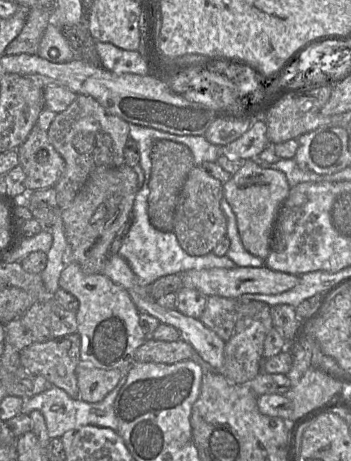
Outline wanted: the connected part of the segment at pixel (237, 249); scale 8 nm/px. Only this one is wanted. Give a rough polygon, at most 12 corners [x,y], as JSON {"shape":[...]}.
{"shape":[[226,198],[221,208],[227,219],[226,253],[238,267],[263,267],[265,260],[245,250],[236,216]]}

